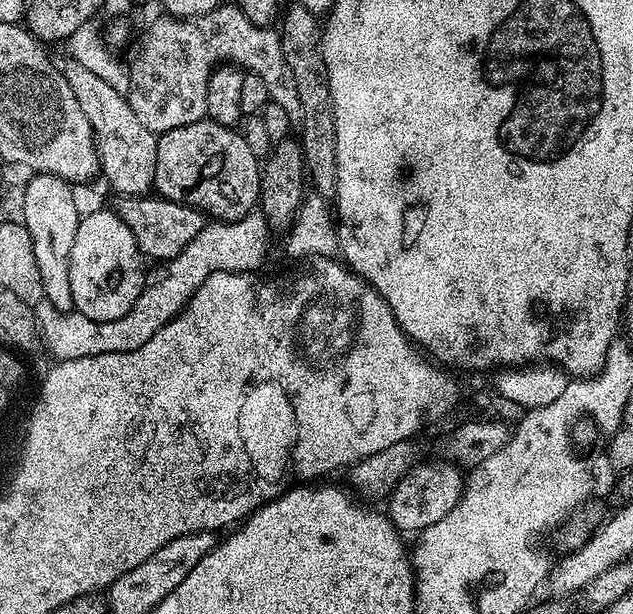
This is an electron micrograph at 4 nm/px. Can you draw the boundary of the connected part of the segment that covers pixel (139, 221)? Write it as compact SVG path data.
M150 193L145 195L124 195L117 201L119 203L116 204L116 210L120 221L124 221L124 225L128 225L128 229L132 229L132 233L136 237L136 245L147 260L158 259L154 261L165 261L176 258L202 231L204 226L203 212L199 211L197 207L189 207L187 203L177 203L171 199L155 197Z

